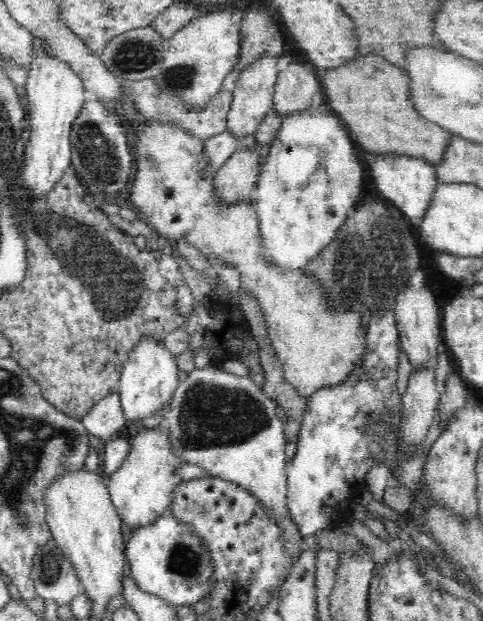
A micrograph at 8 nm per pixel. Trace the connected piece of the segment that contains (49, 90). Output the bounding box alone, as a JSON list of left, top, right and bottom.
[19,37,85,196]

